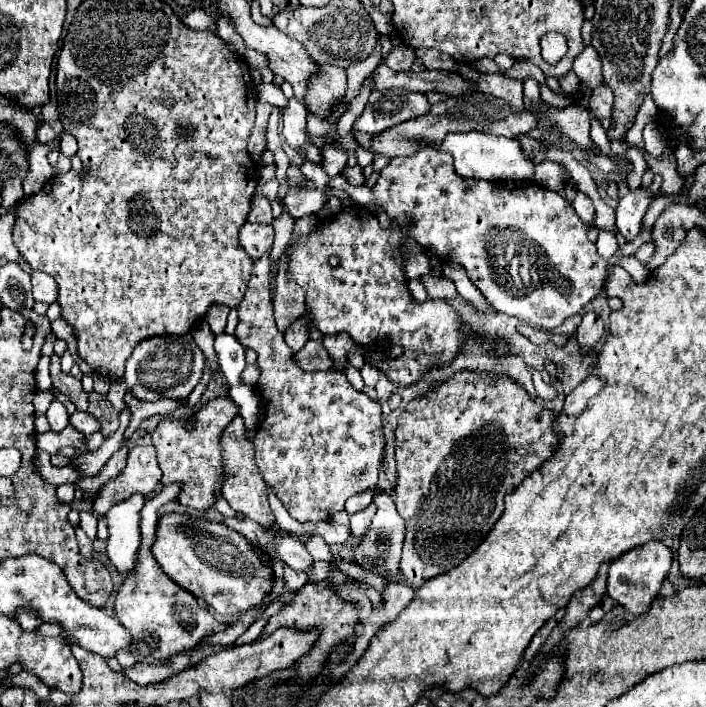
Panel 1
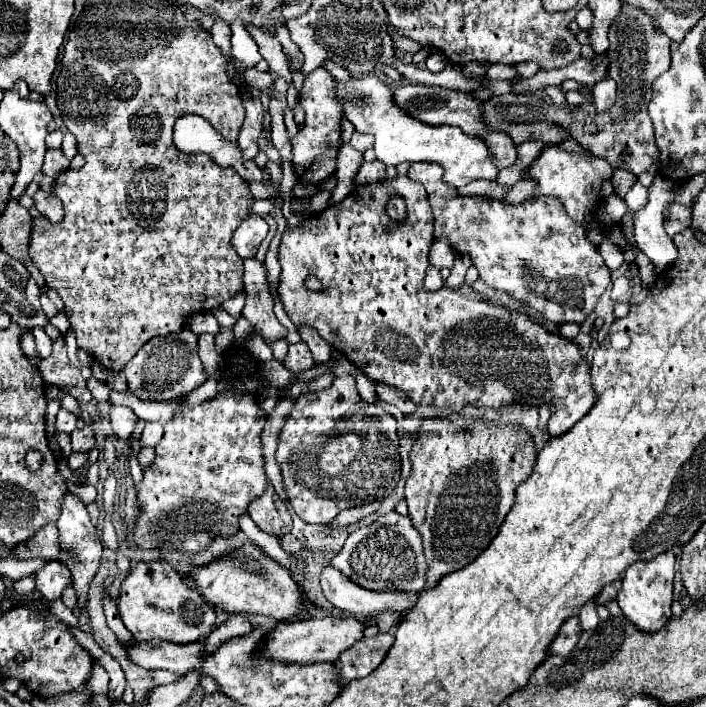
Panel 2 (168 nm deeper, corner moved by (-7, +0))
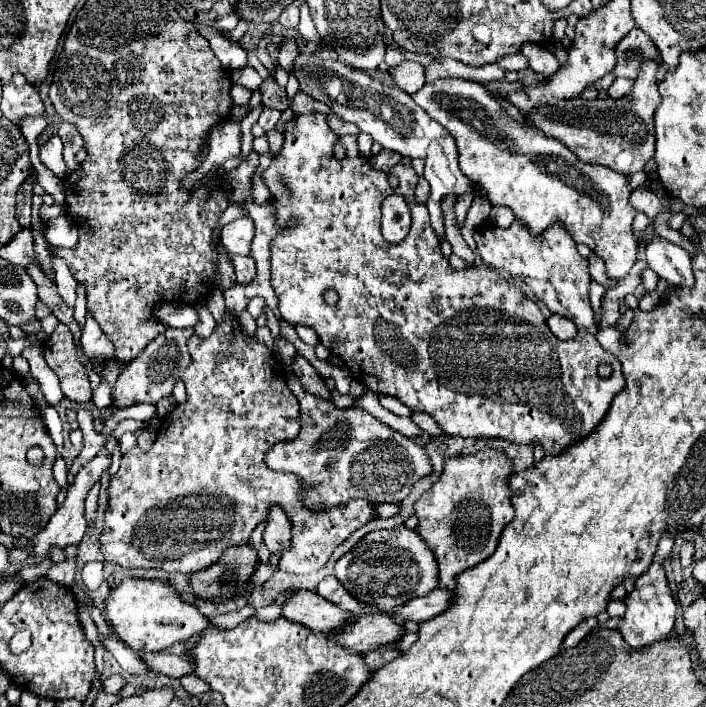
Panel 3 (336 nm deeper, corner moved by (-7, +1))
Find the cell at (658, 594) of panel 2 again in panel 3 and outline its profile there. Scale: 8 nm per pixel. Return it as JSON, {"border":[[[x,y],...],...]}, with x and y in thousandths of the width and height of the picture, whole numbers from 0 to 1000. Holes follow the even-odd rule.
{"border":[[[939,754],[939,760],[933,762],[933,777],[928,785],[928,793],[922,799],[922,805],[916,805],[916,810],[911,810],[902,825],[897,839],[891,839],[885,844],[885,856],[888,856],[888,867],[882,870],[882,884],[877,884],[877,893],[882,898],[882,904],[897,915],[897,918],[911,918],[916,912],[942,907],[950,901],[953,893],[953,881],[956,881],[956,850],[953,850],[953,839],[945,827],[942,819],[942,808],[936,802],[936,793],[948,785],[953,774],[953,757],[950,754]]]}

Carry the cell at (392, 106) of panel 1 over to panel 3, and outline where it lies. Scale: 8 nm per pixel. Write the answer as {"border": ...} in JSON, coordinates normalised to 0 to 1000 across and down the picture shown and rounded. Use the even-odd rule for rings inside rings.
{"border":[[[642,109],[619,112],[613,120],[602,120],[593,132],[588,132],[585,140],[610,168],[616,168],[644,194],[650,208],[650,239],[667,256],[673,270],[687,270],[695,290],[721,293],[729,310],[741,313],[755,335],[766,335],[775,321],[795,315],[817,344],[829,344],[857,369],[860,389],[865,395],[882,395],[891,386],[902,369],[905,335],[897,330],[897,310],[902,296],[891,287],[891,279],[899,267],[891,262],[885,248],[877,248],[868,239],[857,239],[851,233],[826,231],[795,199],[775,194],[749,174],[729,171],[681,117]]]}

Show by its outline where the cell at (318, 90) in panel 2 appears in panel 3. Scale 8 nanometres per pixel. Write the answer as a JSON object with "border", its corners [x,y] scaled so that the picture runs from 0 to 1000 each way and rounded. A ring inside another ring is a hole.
{"border":[[[438,160],[438,163],[418,163],[412,171],[407,171],[404,185],[401,185],[401,208],[395,214],[395,219],[384,228],[384,233],[373,242],[373,256],[378,262],[378,267],[384,270],[384,284],[390,290],[390,304],[392,304],[392,318],[401,321],[390,338],[384,341],[384,406],[390,409],[390,417],[395,423],[395,440],[401,446],[401,451],[412,460],[435,460],[443,463],[452,474],[452,482],[472,499],[477,502],[492,522],[500,528],[500,533],[514,542],[523,553],[534,553],[534,556],[545,556],[554,562],[562,562],[568,570],[574,570],[576,576],[582,576],[585,581],[599,581],[605,587],[610,587],[622,604],[627,610],[633,610],[636,615],[647,615],[647,618],[673,618],[673,621],[721,621],[729,624],[735,629],[766,629],[772,644],[792,644],[797,641],[797,635],[809,632],[812,627],[820,627],[823,621],[834,618],[837,612],[843,612],[848,595],[860,587],[863,573],[868,567],[868,562],[882,553],[885,547],[885,533],[880,528],[880,511],[868,502],[860,499],[857,494],[851,494],[851,488],[843,482],[843,474],[834,471],[834,477],[817,477],[809,482],[795,482],[789,479],[778,463],[772,448],[766,446],[761,429],[755,423],[749,423],[738,406],[715,397],[701,380],[693,378],[664,378],[656,383],[647,383],[636,375],[636,366],[625,358],[622,349],[622,338],[616,335],[616,327],[610,324],[610,313],[608,313],[608,301],[605,293],[591,287],[585,273],[588,273],[588,262],[591,262],[591,245],[585,242],[582,233],[559,233],[551,245],[559,248],[565,253],[565,264],[554,267],[551,262],[551,245],[545,242],[531,242],[525,228],[520,222],[514,222],[508,216],[506,208],[506,191],[486,191],[483,197],[477,191],[472,191],[472,185],[463,177],[463,168],[458,160]],[[483,199],[492,211],[492,222],[489,225],[475,225],[472,219],[472,208],[475,202]],[[398,253],[407,256],[407,264],[398,262]],[[551,276],[568,276],[582,298],[582,330],[579,335],[574,335],[574,341],[568,344],[548,344],[540,332],[540,287],[545,279]],[[412,307],[421,307],[421,318],[407,324],[407,313]],[[463,409],[477,412],[480,417],[480,429],[477,431],[463,431],[458,426],[458,414]],[[848,513],[865,513],[868,519],[868,530],[863,536],[851,536],[846,530],[846,516]]]}

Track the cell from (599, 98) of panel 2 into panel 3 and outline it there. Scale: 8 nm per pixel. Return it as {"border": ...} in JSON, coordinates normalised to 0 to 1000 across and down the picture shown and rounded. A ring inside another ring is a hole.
{"border":[[[871,112],[860,132],[863,132],[865,140],[880,140],[880,137],[885,137],[888,132],[894,132],[894,112]]]}

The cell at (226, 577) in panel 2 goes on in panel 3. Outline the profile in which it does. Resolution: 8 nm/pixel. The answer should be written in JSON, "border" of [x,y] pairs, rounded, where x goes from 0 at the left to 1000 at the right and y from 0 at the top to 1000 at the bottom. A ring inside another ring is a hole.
{"border":[[[421,836],[404,856],[401,873],[426,881],[449,895],[480,893],[503,876],[497,867],[486,867],[477,856],[469,856],[463,847],[452,844],[443,836]]]}

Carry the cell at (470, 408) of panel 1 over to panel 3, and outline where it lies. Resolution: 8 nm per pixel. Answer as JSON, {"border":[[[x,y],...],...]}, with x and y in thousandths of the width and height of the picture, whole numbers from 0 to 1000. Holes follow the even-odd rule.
{"border":[[[681,635],[661,646],[650,644],[630,652],[630,669],[625,678],[591,709],[591,754],[596,754],[622,793],[622,827],[627,833],[642,836],[650,810],[687,793],[704,777],[710,751],[727,734],[718,686],[721,672],[724,652],[704,635]]]}

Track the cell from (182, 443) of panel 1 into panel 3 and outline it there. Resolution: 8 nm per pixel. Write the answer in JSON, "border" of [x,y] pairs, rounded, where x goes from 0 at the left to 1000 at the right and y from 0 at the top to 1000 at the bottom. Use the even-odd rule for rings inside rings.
{"border":[[[319,443],[296,477],[273,474],[265,491],[271,502],[271,516],[259,525],[265,567],[231,590],[222,621],[208,641],[191,632],[174,644],[169,669],[154,683],[149,745],[140,760],[149,793],[180,805],[200,802],[254,810],[293,805],[310,793],[319,777],[347,771],[381,720],[395,714],[415,737],[412,777],[401,779],[395,805],[415,813],[452,808],[500,751],[537,734],[531,714],[525,714],[525,709],[494,709],[492,714],[458,723],[435,720],[435,714],[429,714],[429,680],[412,669],[384,666],[375,658],[373,646],[384,629],[412,624],[424,615],[424,570],[409,553],[404,525],[398,525],[390,502],[375,485],[364,482],[364,477],[347,474],[336,448]]]}

